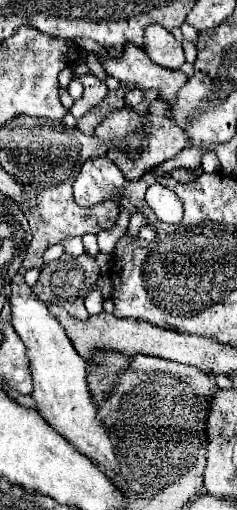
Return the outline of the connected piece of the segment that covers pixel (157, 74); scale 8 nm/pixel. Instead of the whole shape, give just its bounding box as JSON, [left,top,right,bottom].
[102,44,186,102]

